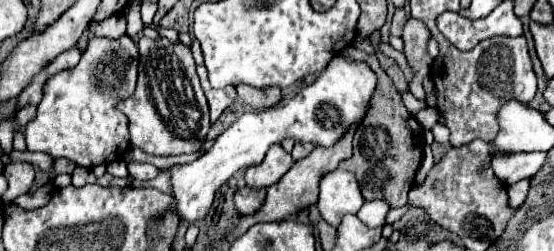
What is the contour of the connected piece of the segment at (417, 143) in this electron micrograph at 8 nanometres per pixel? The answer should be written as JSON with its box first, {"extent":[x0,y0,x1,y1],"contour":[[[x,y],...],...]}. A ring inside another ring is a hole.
{"extent":[340,45,424,208],"contour":[[[353,45],[342,51],[343,56],[354,61],[364,61],[378,76],[378,86],[372,96],[370,114],[360,122],[354,134],[354,154],[350,160],[340,162],[340,170],[352,172],[364,192],[366,200],[386,200],[392,208],[408,202],[408,190],[414,186],[414,176],[422,162],[424,130],[418,120],[406,110],[400,92],[394,88],[388,74],[380,68],[376,56],[356,49]]]}

